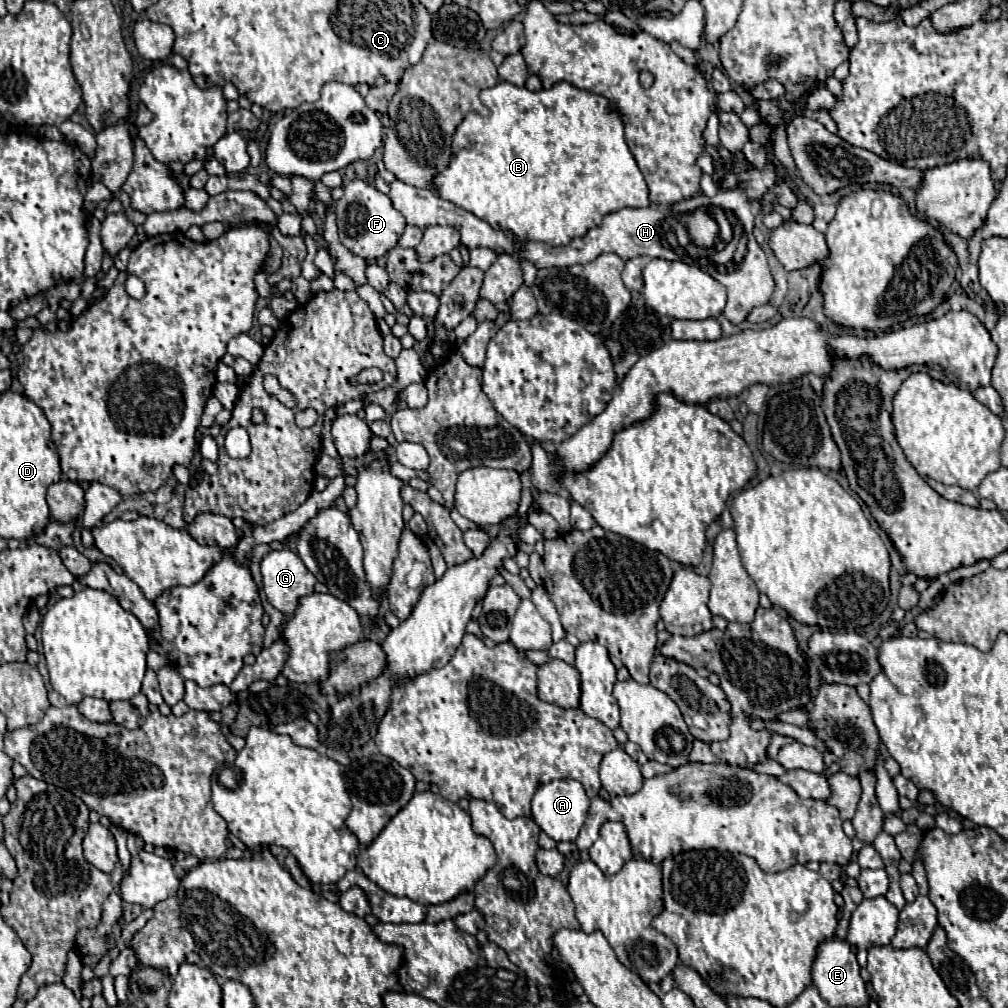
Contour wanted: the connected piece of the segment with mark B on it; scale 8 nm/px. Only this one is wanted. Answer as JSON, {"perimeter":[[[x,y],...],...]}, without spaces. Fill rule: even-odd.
{"perimeter":[[[500,82],[494,88],[486,88],[480,92],[480,100],[482,104],[490,110],[488,116],[480,116],[480,114],[466,114],[466,118],[462,120],[462,124],[456,128],[454,134],[454,156],[450,160],[450,166],[438,174],[434,178],[434,184],[438,186],[438,196],[442,200],[450,200],[456,206],[472,212],[474,216],[486,220],[494,230],[510,230],[514,236],[524,238],[524,240],[534,240],[534,242],[548,242],[552,246],[568,246],[576,236],[584,236],[590,228],[596,228],[602,222],[602,216],[622,210],[622,208],[642,208],[642,206],[650,206],[650,198],[648,198],[648,186],[644,182],[642,172],[636,166],[634,156],[630,154],[626,142],[624,142],[624,122],[622,122],[622,114],[618,110],[612,108],[612,104],[600,96],[600,94],[590,94],[586,90],[578,90],[568,82],[558,82],[548,90],[538,90],[538,92],[530,92],[526,88],[514,86],[510,82]]]}

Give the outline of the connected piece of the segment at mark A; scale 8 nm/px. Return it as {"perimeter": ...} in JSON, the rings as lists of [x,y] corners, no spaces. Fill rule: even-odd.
{"perimeter":[[[552,780],[548,784],[542,784],[534,796],[532,796],[532,818],[534,822],[542,828],[542,832],[546,832],[552,840],[556,842],[572,842],[586,816],[588,816],[588,806],[590,806],[590,798],[586,796],[582,784],[578,780]]]}

